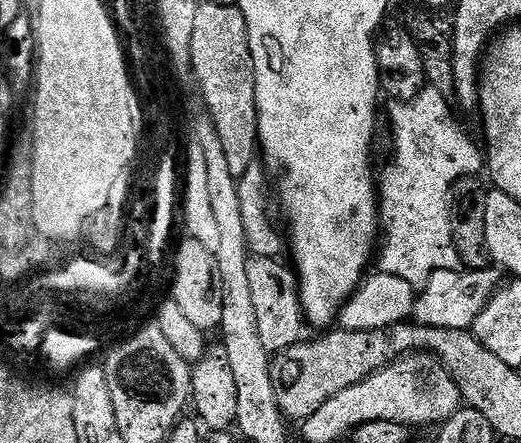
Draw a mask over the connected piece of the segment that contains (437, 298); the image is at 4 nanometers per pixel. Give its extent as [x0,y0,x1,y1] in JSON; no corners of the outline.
[413,269,501,330]

